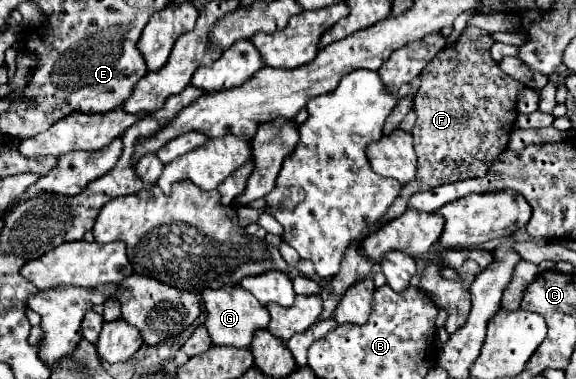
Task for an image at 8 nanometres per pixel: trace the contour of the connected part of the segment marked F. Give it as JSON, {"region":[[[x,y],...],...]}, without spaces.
{"region":[[[469,26],[461,32],[459,40],[445,46],[421,72],[421,86],[415,96],[417,122],[411,130],[415,152],[417,152],[417,176],[413,182],[405,184],[395,198],[395,202],[385,212],[381,222],[369,226],[345,252],[341,260],[341,270],[327,286],[323,286],[323,314],[321,318],[331,318],[337,302],[343,292],[359,282],[361,278],[371,276],[373,260],[359,252],[359,244],[371,232],[379,230],[389,220],[395,220],[407,210],[409,198],[417,192],[425,192],[449,182],[483,178],[489,172],[491,162],[507,148],[509,136],[517,120],[517,92],[523,88],[521,82],[509,78],[497,62],[491,58],[491,44],[495,40],[487,30]]]}

